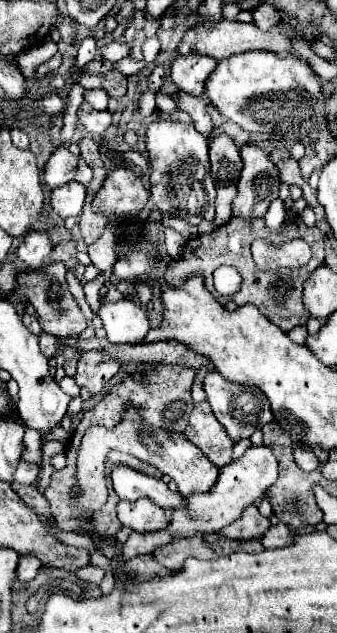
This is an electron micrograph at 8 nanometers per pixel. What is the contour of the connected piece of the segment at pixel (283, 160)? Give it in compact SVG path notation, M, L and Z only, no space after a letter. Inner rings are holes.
M278 149L278 151L270 153L270 155L272 155L272 161L276 163L276 167L280 169L280 177L282 177L284 183L292 183L292 185L300 187L300 189L302 189L302 197L304 197L306 201L316 199L316 191L314 191L314 189L308 185L308 181L302 177L298 161L292 159L286 149Z

